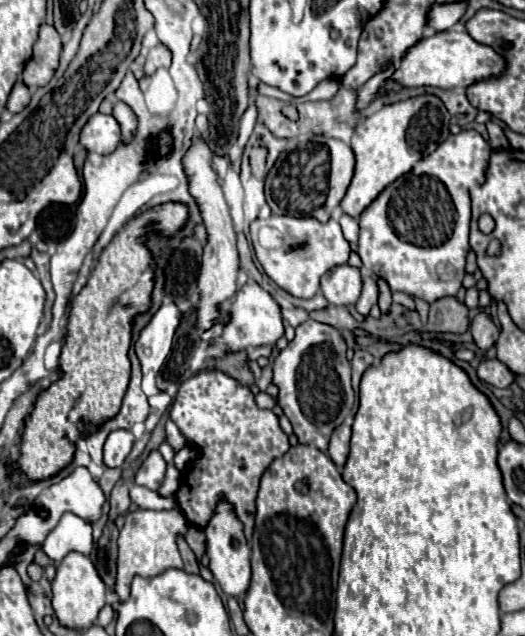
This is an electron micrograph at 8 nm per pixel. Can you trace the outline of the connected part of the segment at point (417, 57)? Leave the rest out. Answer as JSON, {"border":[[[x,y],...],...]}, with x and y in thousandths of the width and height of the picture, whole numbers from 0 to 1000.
{"border":[[[859,44],[848,50],[832,50],[817,60],[806,60],[787,75],[779,75],[775,88],[764,94],[764,107],[752,110],[749,123],[768,135],[832,135],[848,142],[890,138],[912,126],[931,126],[939,119],[954,119],[962,113],[962,91],[947,85],[928,69],[909,69],[886,44]]]}

